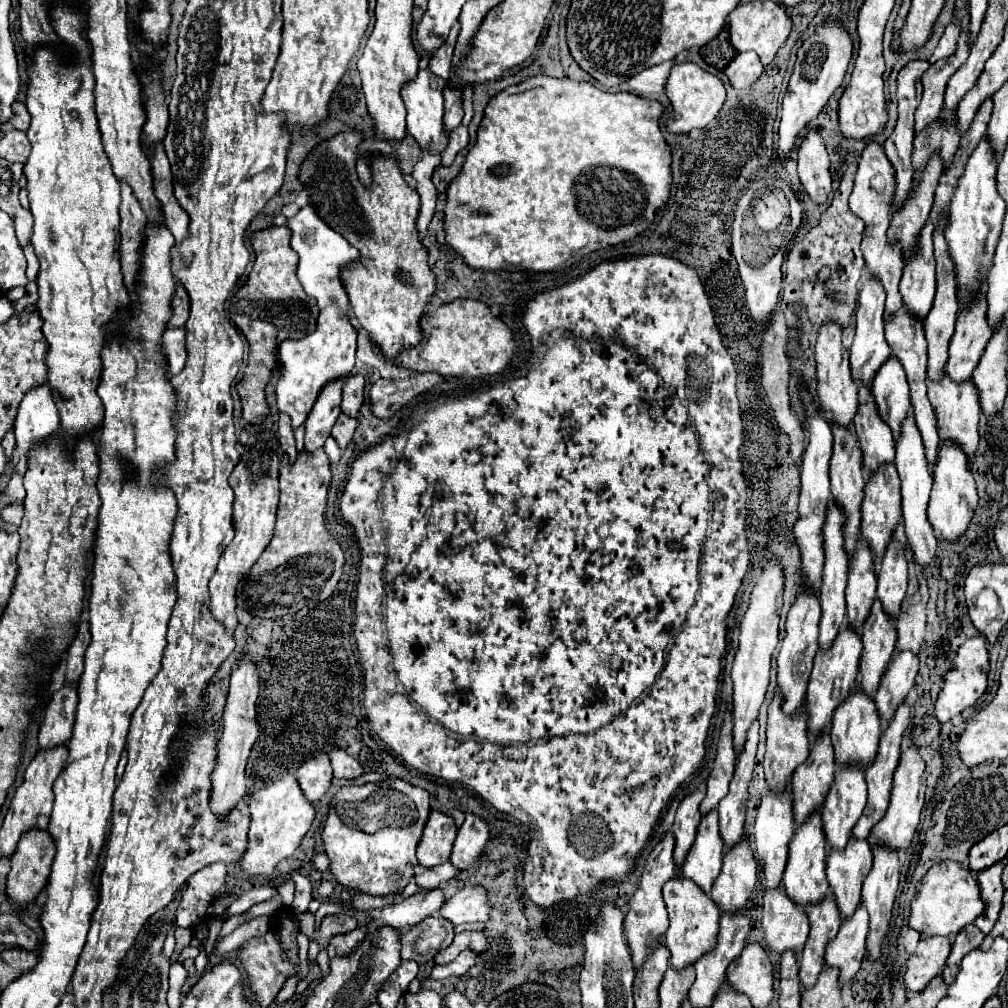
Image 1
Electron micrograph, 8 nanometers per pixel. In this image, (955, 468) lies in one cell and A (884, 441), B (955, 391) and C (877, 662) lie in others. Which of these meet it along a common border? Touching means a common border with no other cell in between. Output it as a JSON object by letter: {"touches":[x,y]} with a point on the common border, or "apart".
{"A":"apart","B":{"touches":[961,447]},"C":"apart"}

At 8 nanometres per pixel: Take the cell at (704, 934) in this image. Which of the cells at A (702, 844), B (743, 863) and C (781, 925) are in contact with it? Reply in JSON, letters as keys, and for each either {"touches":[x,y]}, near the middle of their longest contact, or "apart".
{"A":{"touches":[695,884]},"B":{"touches":[714,902]},"C":"apart"}

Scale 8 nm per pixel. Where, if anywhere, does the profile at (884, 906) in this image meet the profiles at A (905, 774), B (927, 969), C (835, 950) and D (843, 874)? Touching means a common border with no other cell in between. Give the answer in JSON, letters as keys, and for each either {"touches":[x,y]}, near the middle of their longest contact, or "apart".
{"A":{"touches":[885,844]},"B":"apart","C":{"touches":[868,924]},"D":{"touches":[867,873]}}

